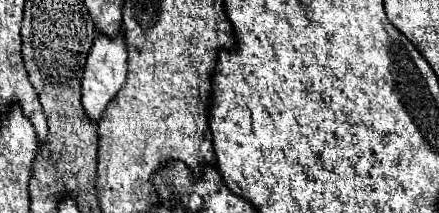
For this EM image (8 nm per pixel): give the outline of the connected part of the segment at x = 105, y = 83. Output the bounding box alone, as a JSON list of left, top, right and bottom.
[82,33,128,121]

